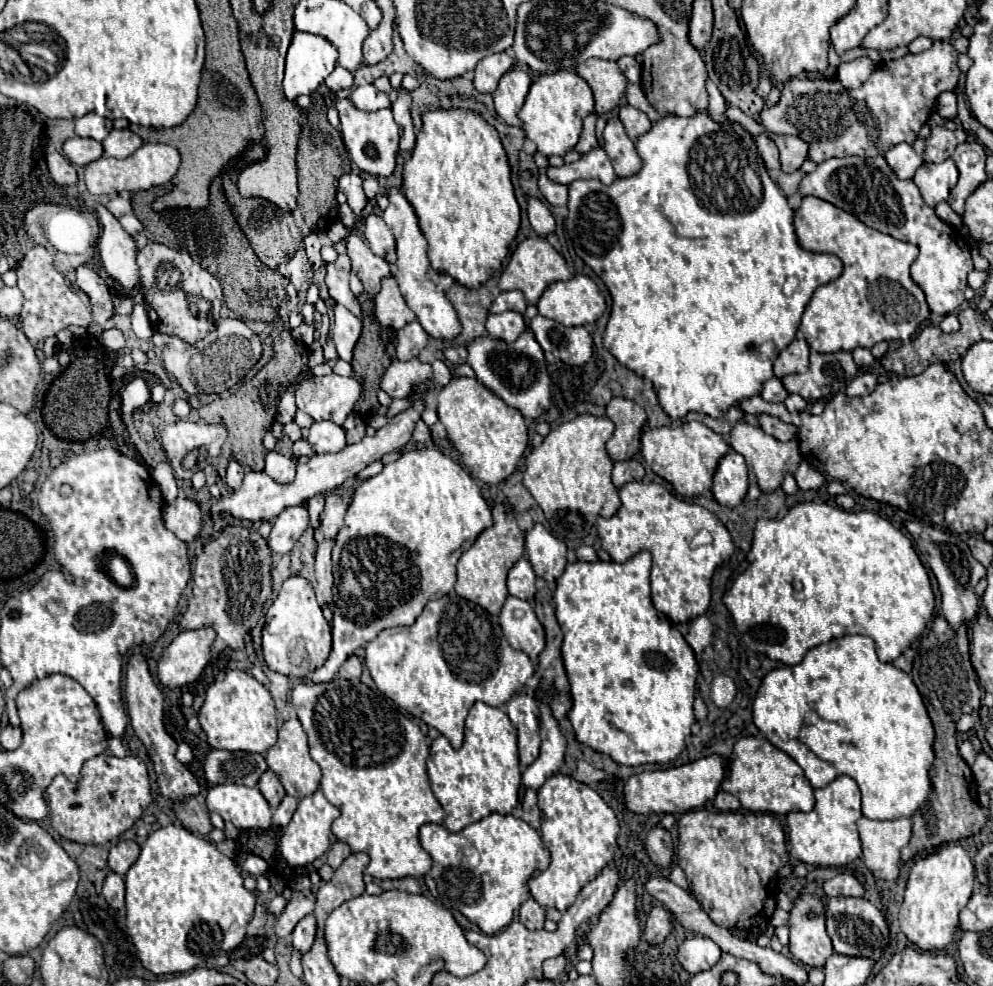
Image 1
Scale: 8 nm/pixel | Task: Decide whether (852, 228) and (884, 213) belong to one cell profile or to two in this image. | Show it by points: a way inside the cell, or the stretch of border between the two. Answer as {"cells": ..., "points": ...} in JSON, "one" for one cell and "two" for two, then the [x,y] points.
{"cells":"two","points":[[836,206],[857,217],[864,225],[876,229],[880,233],[891,235],[896,239]]}

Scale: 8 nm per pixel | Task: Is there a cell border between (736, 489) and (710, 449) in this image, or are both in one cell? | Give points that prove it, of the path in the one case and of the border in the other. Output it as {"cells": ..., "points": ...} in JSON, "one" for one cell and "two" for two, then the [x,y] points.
{"cells":"two","points":[[710,494],[713,485],[714,471],[716,471],[718,461],[720,461],[720,459],[727,452],[730,451]]}

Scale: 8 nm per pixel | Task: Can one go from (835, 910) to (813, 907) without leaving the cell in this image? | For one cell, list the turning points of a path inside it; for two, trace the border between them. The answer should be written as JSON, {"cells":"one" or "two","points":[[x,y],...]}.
{"cells":"two","points":[[824,897],[826,904],[826,929],[828,935],[830,936],[830,939],[832,940],[835,952]]}

